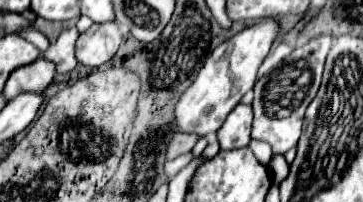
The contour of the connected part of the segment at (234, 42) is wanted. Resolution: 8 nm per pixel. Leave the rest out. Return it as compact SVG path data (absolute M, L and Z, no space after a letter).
M267 18L267 20L261 20L261 22L241 30L239 34L231 36L223 44L219 44L211 52L211 56L205 60L205 64L199 70L193 84L181 94L181 98L175 106L175 116L173 116L175 128L179 132L197 134L201 138L211 132L217 132L223 126L229 112L241 102L243 94L253 88L257 70L259 70L263 58L267 56L275 36L277 36L277 22Z

